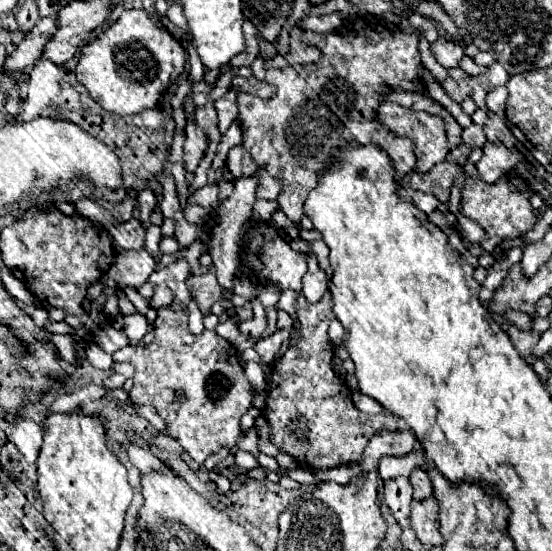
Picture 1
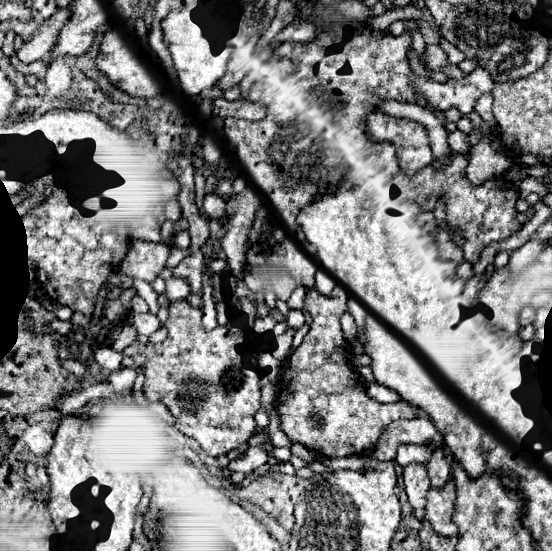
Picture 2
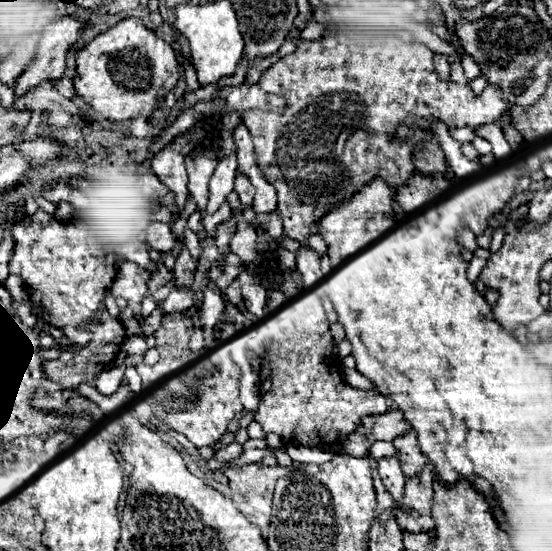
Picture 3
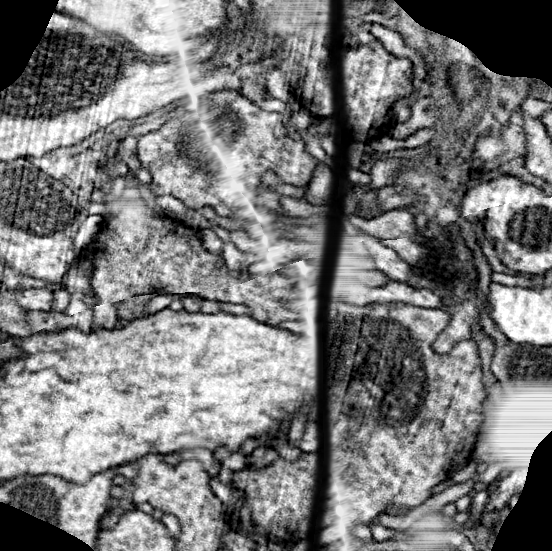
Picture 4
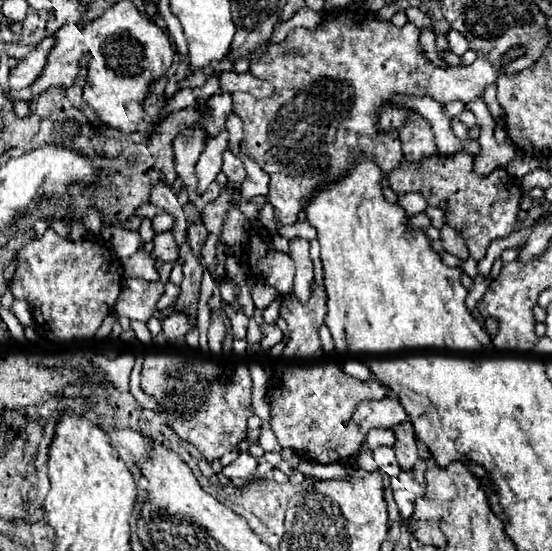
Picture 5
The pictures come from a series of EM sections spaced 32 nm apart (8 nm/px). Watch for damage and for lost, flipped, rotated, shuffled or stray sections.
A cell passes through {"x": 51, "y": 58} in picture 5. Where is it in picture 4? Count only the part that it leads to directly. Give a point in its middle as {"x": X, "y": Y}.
{"x": 543, "y": 162}

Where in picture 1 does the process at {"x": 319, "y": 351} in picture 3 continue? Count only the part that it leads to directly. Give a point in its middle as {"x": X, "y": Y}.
{"x": 309, "y": 412}

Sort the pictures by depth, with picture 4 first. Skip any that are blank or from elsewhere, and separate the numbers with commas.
4, 3, 5, 2, 1

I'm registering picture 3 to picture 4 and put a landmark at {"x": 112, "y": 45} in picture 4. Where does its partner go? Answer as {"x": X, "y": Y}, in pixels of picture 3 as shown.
{"x": 127, "y": 510}

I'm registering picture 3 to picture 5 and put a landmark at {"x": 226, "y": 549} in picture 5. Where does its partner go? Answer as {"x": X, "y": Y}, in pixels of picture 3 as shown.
{"x": 215, "y": 531}

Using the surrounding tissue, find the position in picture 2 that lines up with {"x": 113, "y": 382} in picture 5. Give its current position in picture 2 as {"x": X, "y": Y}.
{"x": 115, "y": 392}

